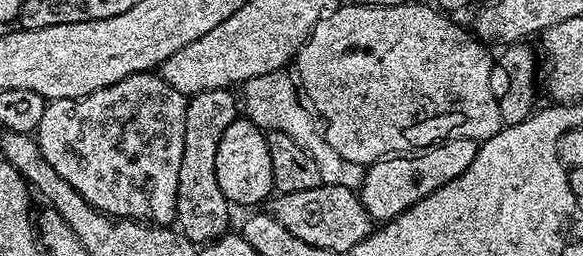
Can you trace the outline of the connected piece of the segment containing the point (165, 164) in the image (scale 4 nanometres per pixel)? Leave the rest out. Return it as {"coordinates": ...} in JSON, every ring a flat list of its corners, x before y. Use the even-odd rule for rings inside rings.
{"coordinates":[[161,74,130,75,84,97,49,100,36,132,38,147,44,161,48,161,59,177,68,181,68,185,72,185,72,189,98,211,155,225,170,225,175,222,174,197,178,188,180,157,184,157,187,102,187,96,172,89,172,85,162,80]]}

